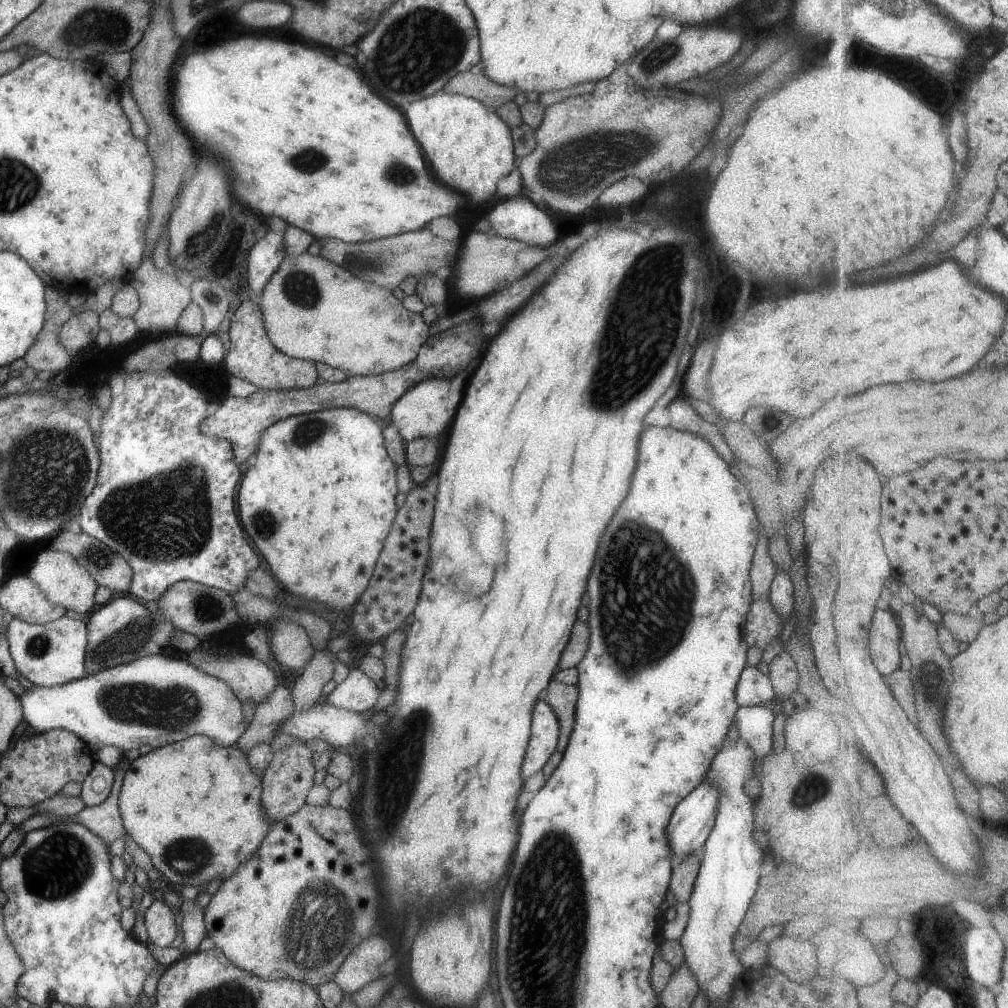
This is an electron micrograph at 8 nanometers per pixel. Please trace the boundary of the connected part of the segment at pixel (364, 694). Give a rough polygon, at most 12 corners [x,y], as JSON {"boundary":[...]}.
{"boundary":[[354,666],[323,698],[338,709],[373,708],[379,691]]}

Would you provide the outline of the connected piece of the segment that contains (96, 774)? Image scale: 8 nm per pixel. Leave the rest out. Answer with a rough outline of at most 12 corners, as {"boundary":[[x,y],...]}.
{"boundary":[[95,760],[81,782],[85,807],[110,793],[113,771]]}

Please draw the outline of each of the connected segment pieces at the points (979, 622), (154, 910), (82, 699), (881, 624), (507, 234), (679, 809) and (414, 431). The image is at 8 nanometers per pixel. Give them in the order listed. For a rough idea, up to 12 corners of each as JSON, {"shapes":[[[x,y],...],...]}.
{"shapes":[[[977,606],[960,615],[949,611],[943,624],[958,642],[974,643],[987,624]],[[158,896],[144,912],[147,942],[167,947],[176,934],[171,908]],[[147,655],[19,696],[37,733],[156,749],[233,746],[221,679]],[[879,609],[870,651],[884,677],[899,670],[901,628]],[[532,198],[500,199],[490,233],[529,246],[559,238]],[[703,780],[665,826],[673,861],[706,841],[718,790]],[[426,378],[390,415],[407,442],[449,428],[461,399],[449,379]]]}

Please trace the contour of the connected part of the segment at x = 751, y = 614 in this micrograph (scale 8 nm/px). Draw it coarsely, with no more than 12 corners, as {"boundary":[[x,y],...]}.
{"boundary":[[768,596],[752,599],[742,626],[746,645],[763,650],[781,622]]}

